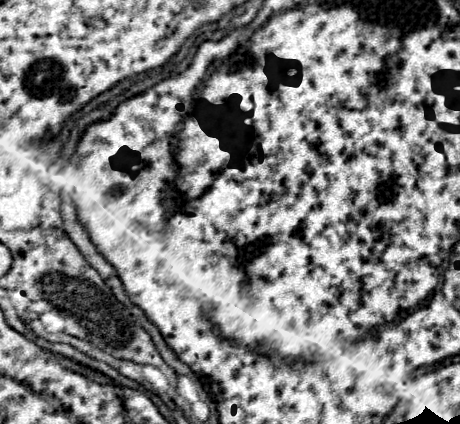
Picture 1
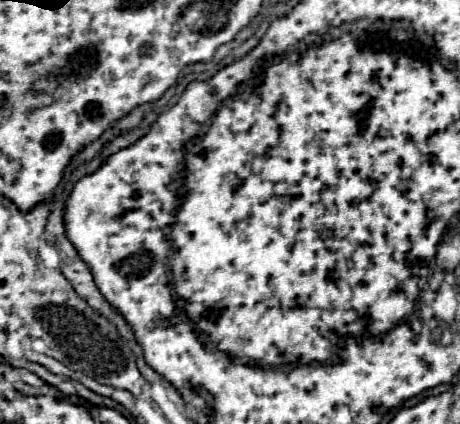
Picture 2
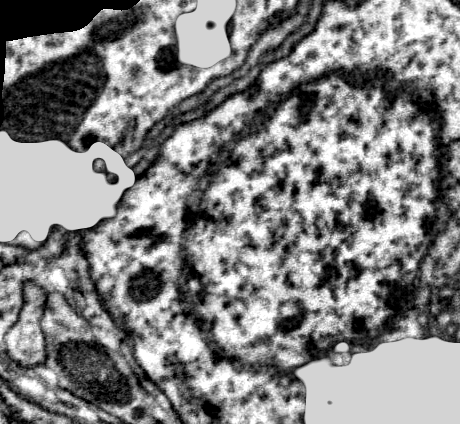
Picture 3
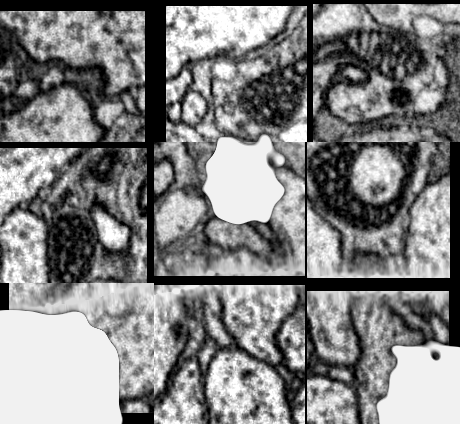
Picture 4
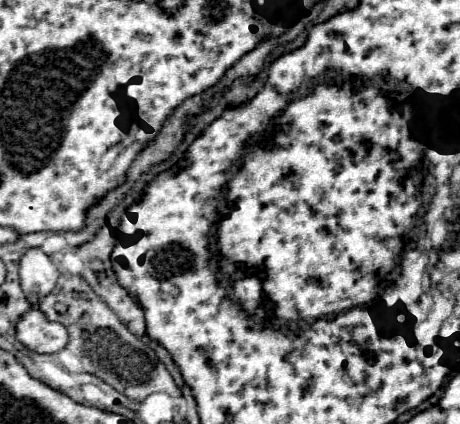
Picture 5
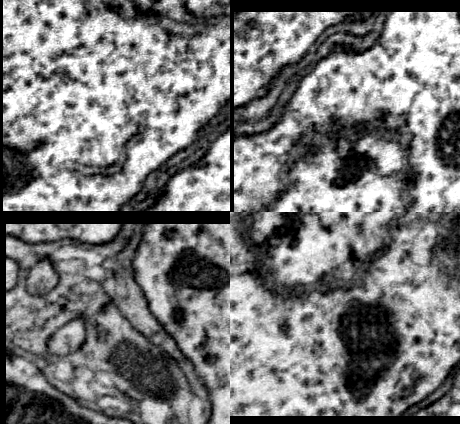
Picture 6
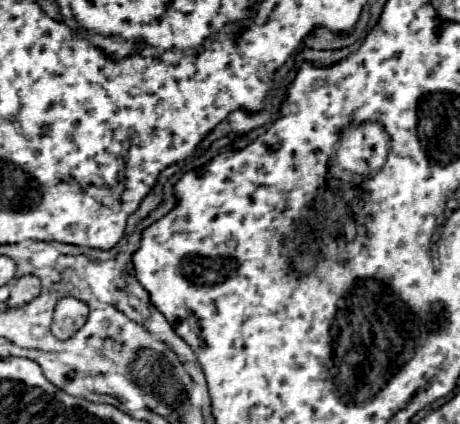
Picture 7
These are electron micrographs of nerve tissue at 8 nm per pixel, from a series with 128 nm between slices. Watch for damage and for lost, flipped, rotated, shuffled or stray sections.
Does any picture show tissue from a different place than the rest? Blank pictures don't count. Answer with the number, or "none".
4

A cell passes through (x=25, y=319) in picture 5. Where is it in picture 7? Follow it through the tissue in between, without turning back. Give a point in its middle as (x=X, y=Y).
(x=70, y=315)

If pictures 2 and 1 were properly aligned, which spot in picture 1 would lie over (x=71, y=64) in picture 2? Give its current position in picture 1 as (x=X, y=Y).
(x=83, y=36)

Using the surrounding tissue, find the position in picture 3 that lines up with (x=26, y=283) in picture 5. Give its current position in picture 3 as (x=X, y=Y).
(x=19, y=305)

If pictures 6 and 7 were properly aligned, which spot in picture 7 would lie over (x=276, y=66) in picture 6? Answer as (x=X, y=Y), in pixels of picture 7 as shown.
(x=263, y=56)

